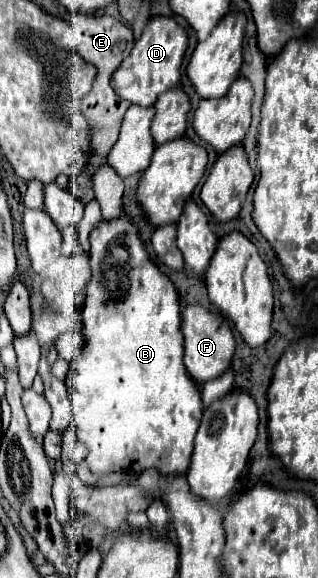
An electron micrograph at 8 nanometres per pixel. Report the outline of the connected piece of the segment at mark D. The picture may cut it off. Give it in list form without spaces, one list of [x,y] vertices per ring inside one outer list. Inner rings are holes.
[[[151,17],[143,27],[141,37],[135,41],[129,57],[113,73],[115,93],[141,107],[153,105],[161,93],[179,83],[183,55],[187,47],[187,31],[173,17]]]

